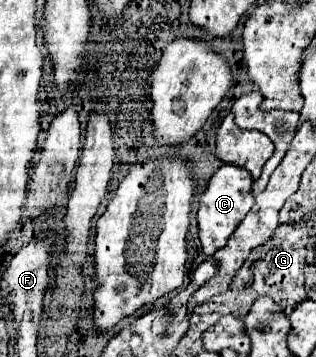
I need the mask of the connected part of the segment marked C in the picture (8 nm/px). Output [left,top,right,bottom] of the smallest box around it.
[198,165,254,255]

